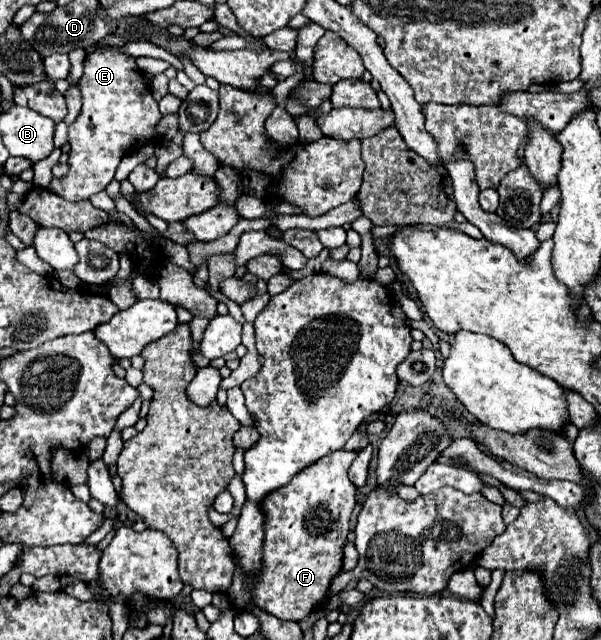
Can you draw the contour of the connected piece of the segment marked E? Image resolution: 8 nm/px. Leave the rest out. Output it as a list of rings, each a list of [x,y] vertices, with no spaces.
[[[116,48],[98,50],[86,56],[78,88],[82,92],[82,110],[68,126],[68,142],[72,146],[68,158],[70,170],[66,176],[52,178],[48,184],[50,192],[72,202],[88,200],[96,192],[106,190],[114,180],[120,160],[140,148],[142,142],[156,140],[156,124],[162,118],[158,102],[152,98],[136,60]]]

